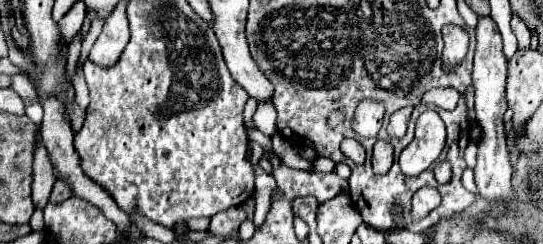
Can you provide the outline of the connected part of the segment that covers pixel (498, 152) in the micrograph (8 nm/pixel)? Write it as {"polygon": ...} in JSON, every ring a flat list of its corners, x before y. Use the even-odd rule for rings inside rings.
{"polygon":[[480,18,476,26,476,56,474,56,474,72,472,72,472,84,474,84,474,100,476,100,476,120,480,124,482,136,478,142,478,156,476,156,476,184,478,184,478,196,488,200,502,200,504,196,512,196,510,176,512,166,508,158,506,148,506,130,504,130,504,112,506,112,506,78,508,78,508,60,502,50,502,38,498,32,498,26,492,18]]}

